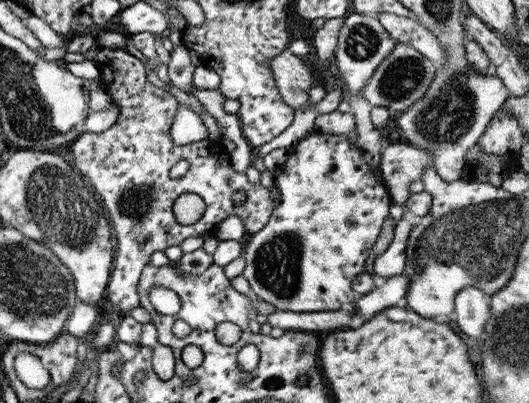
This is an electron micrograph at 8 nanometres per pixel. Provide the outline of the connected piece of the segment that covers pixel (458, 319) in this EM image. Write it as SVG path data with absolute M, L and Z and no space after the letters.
M462 287L454 295L454 322L458 330L479 338L486 319L490 318L490 296L480 288Z

